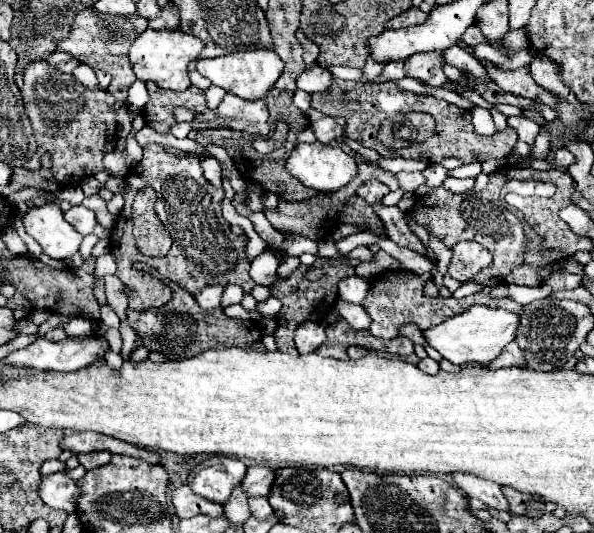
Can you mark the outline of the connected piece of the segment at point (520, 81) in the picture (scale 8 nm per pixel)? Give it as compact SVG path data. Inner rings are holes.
M481 60L481 64L485 66L489 78L505 92L511 92L515 96L523 96L529 100L539 100L541 104L549 106L555 110L555 106L559 104L559 98L555 94L551 94L549 90L541 88L535 84L529 66L525 68L517 68L517 70L503 70L499 66L495 66L489 60Z

